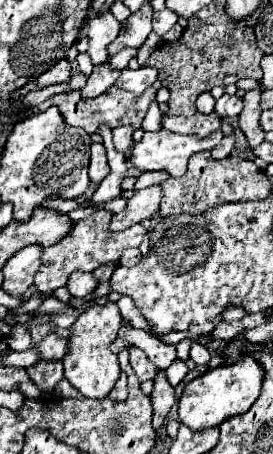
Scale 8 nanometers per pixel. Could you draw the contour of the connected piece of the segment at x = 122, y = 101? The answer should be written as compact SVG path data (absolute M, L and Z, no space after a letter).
M109 87L103 95L99 97L93 97L93 99L83 99L81 97L81 91L67 91L67 93L57 93L53 97L49 97L47 101L43 101L39 105L39 111L45 111L47 107L51 105L57 105L61 109L61 115L63 119L69 123L69 125L75 125L75 127L83 127L89 135L97 133L101 125L109 125L111 129L119 127L119 125L129 125L133 129L139 129L141 123L143 123L143 117L149 109L149 103L155 99L155 89L149 87L147 91L143 91L141 95L135 95L131 91L123 91L119 87Z

